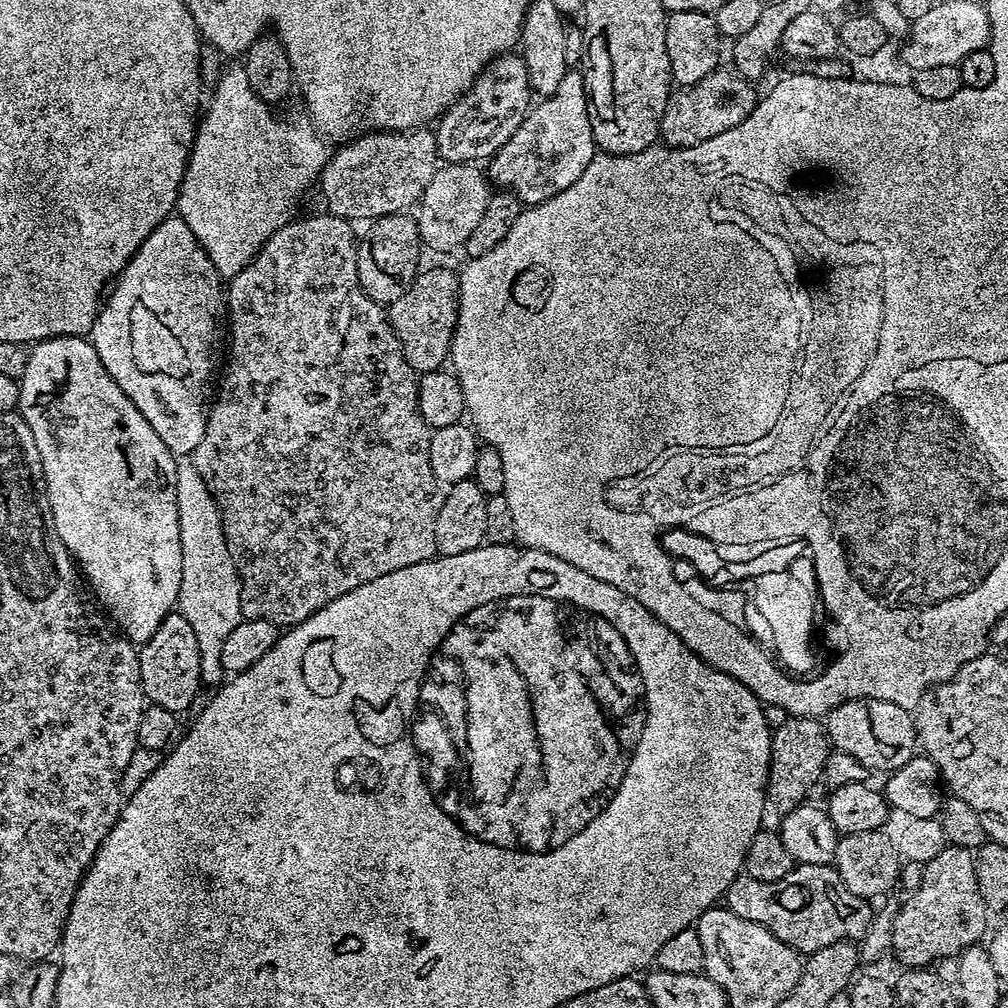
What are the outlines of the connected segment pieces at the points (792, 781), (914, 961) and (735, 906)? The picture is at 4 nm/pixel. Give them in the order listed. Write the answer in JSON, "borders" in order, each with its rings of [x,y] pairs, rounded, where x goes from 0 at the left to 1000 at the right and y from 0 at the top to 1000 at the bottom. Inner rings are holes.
{"borders":[[[[787,710],[766,724],[764,740],[764,760],[762,761],[762,780],[760,794],[763,799],[777,808],[799,797],[806,781],[814,777],[817,769],[817,757],[821,751],[823,739],[818,719],[813,713],[804,710]]],[[[937,841],[926,854],[917,858],[915,875],[900,892],[884,910],[883,939],[898,961],[921,960],[928,957],[925,956],[928,952],[951,949],[956,941],[971,938],[981,924],[982,906],[970,883],[968,850],[963,841]]],[[[790,857],[780,871],[763,877],[735,867],[716,893],[732,911],[760,919],[768,931],[795,946],[811,944],[815,938],[827,938],[836,933],[854,934],[867,908],[867,901],[861,898],[864,896],[842,883],[825,857]]]]}

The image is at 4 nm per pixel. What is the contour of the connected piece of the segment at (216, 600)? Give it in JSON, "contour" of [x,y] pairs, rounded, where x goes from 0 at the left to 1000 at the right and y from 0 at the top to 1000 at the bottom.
{"contour":[[[189,458],[180,459],[175,465],[175,501],[181,538],[181,581],[177,606],[185,617],[188,617],[188,625],[192,625],[192,633],[196,637],[199,676],[203,680],[214,681],[224,671],[218,662],[220,641],[228,625],[232,625],[240,614],[238,574],[228,554],[228,546],[224,546],[218,507],[214,505],[204,478],[200,478],[200,470],[196,470]]]}

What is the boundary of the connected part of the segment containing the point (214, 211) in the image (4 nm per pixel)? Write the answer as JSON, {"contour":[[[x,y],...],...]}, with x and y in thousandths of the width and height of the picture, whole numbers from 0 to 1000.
{"contour":[[[241,66],[226,67],[218,75],[218,80],[214,83],[214,88],[210,91],[210,99],[214,103],[218,103],[218,128],[215,129],[214,135],[210,135],[210,119],[206,115],[199,114],[196,119],[194,129],[194,137],[190,140],[190,150],[187,153],[187,163],[183,166],[183,176],[179,182],[179,191],[175,197],[174,209],[183,217],[185,224],[188,224],[188,228],[192,228],[192,236],[196,236],[196,240],[200,244],[200,248],[204,248],[204,252],[208,256],[208,260],[212,260],[214,271],[220,276],[229,276],[236,273],[247,260],[258,251],[258,246],[270,233],[272,233],[281,222],[286,221],[290,205],[294,202],[294,197],[305,188],[306,186],[313,184],[317,178],[317,171],[326,159],[327,147],[324,147],[322,136],[318,135],[309,122],[293,123],[290,119],[281,119],[278,115],[273,115],[269,111],[267,100],[261,99],[253,89],[248,85],[248,81],[244,77]]]}

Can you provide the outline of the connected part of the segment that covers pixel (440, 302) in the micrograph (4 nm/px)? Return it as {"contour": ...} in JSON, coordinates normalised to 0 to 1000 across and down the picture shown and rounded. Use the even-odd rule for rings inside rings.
{"contour":[[[424,266],[414,270],[408,284],[383,306],[387,323],[399,343],[399,351],[414,371],[436,369],[441,364],[452,326],[452,303],[456,296],[456,275],[451,269],[447,270],[444,266]]]}

